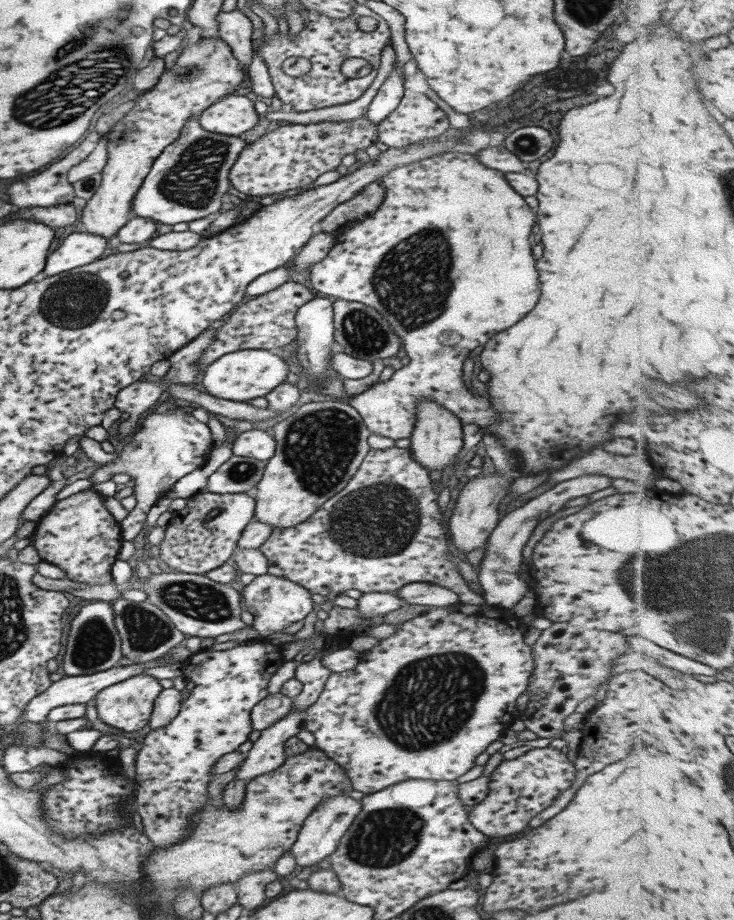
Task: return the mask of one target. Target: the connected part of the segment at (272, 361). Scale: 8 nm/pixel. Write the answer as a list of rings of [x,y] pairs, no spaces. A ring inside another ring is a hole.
[[[243,349],[219,356],[217,360],[206,366],[201,382],[203,392],[215,398],[245,403],[251,398],[264,397],[271,392],[285,380],[287,370],[289,370],[287,362],[278,356],[277,351]]]

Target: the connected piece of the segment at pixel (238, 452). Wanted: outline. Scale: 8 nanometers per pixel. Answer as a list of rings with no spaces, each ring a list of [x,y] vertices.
[[[254,428],[239,433],[232,442],[233,456],[266,461],[274,453],[274,438],[265,431]]]

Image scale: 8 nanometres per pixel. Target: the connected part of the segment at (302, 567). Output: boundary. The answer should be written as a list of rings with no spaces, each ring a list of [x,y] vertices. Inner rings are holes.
[[[394,446],[385,450],[369,449],[347,484],[309,518],[295,526],[273,528],[256,548],[266,560],[266,573],[290,580],[306,588],[310,594],[321,596],[329,592],[341,594],[351,588],[361,593],[393,593],[403,585],[424,582],[451,589],[461,603],[482,605],[485,602],[482,595],[468,588],[458,574],[457,564],[447,559],[447,554],[454,552],[441,526],[443,512],[439,511],[435,501],[437,494],[433,491],[428,470],[417,464],[409,454],[407,448]]]

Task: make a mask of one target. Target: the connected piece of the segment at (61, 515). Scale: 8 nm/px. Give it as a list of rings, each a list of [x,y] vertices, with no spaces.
[[[89,488],[56,500],[36,522],[31,544],[40,560],[63,570],[67,580],[109,584],[116,581],[110,575],[110,568],[116,561],[121,538],[119,522],[103,506],[102,495]]]

